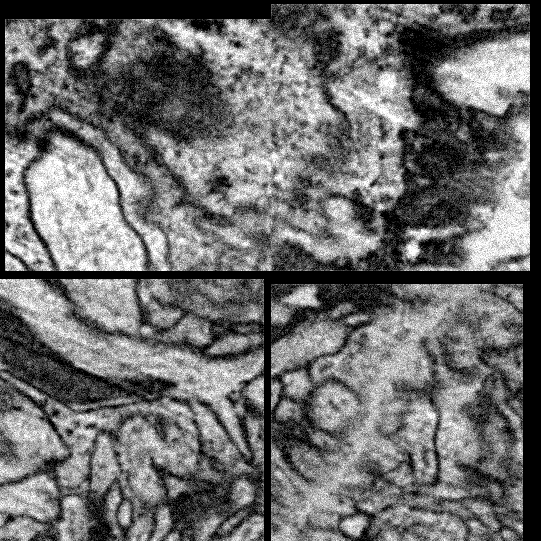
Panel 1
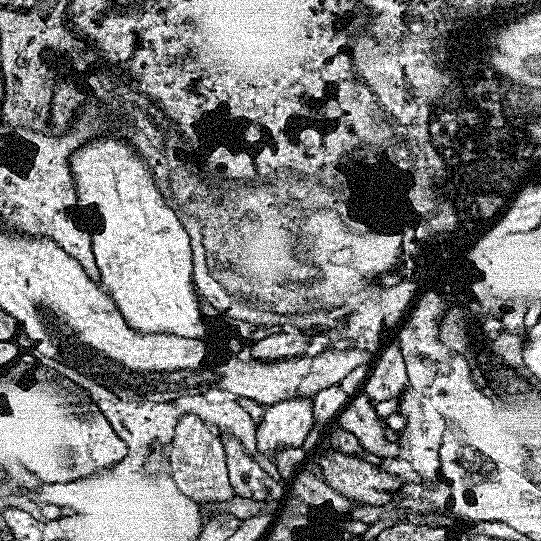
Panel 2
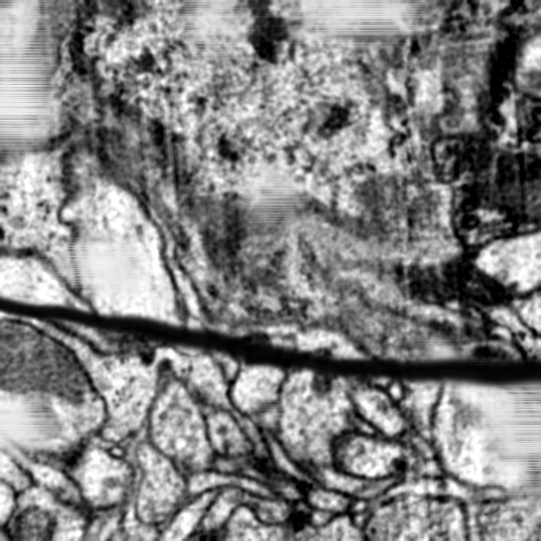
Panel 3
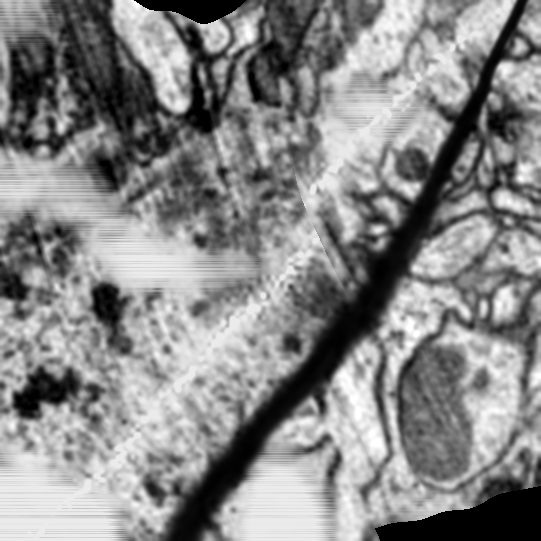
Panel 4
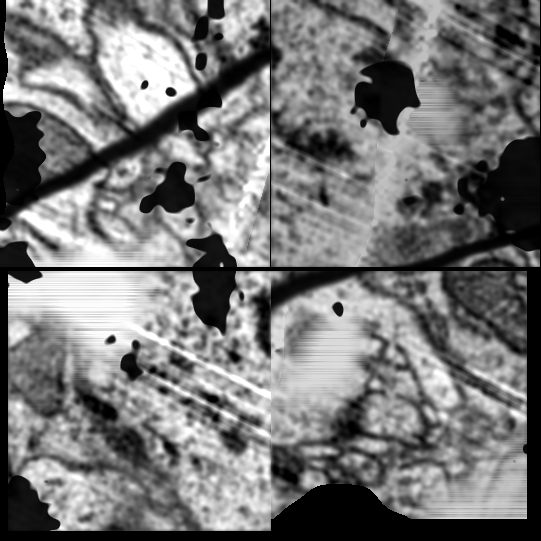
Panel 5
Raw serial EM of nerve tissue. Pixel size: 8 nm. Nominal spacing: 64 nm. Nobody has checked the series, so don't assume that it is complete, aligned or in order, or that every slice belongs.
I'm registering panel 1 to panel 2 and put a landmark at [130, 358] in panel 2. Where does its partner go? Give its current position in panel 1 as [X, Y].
[81, 365]

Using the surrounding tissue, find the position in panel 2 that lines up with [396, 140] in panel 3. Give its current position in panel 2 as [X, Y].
[391, 120]

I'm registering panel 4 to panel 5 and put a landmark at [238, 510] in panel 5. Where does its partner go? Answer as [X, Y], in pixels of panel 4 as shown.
[256, 352]

